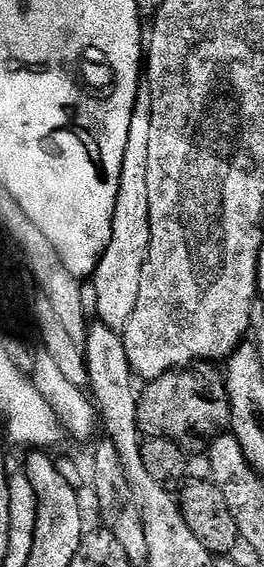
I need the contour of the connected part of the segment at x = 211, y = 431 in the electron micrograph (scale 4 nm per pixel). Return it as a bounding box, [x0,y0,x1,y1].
[138,362,230,454]

